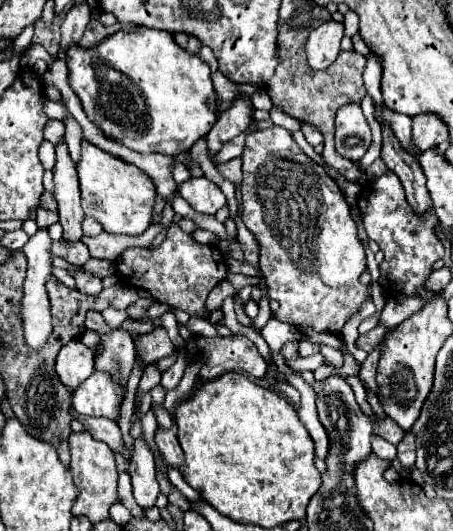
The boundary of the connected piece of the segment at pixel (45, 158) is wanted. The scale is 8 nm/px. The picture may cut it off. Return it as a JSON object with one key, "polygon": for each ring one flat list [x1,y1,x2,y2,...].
{"polygon":[[44,140,39,148,39,159,45,170,53,170,56,163,55,147]]}

